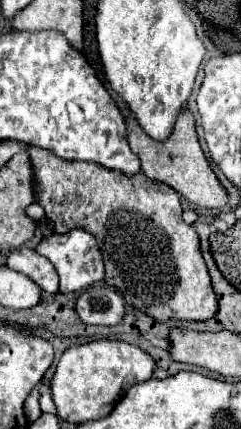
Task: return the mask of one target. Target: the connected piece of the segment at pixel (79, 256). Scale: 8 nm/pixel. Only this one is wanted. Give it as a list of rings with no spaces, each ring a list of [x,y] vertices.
[[[70,231],[64,235],[50,235],[44,237],[40,241],[40,245],[36,247],[36,251],[44,257],[50,259],[50,263],[54,265],[54,269],[58,271],[60,277],[60,293],[78,293],[86,287],[90,287],[92,283],[102,281],[104,277],[104,261],[100,255],[100,249],[96,245],[96,239],[86,233],[86,231]]]

